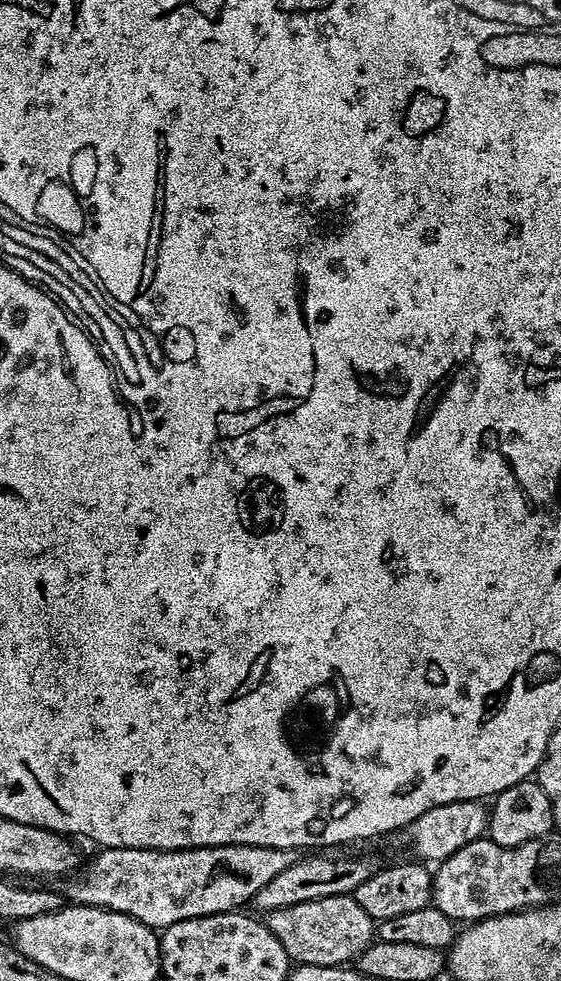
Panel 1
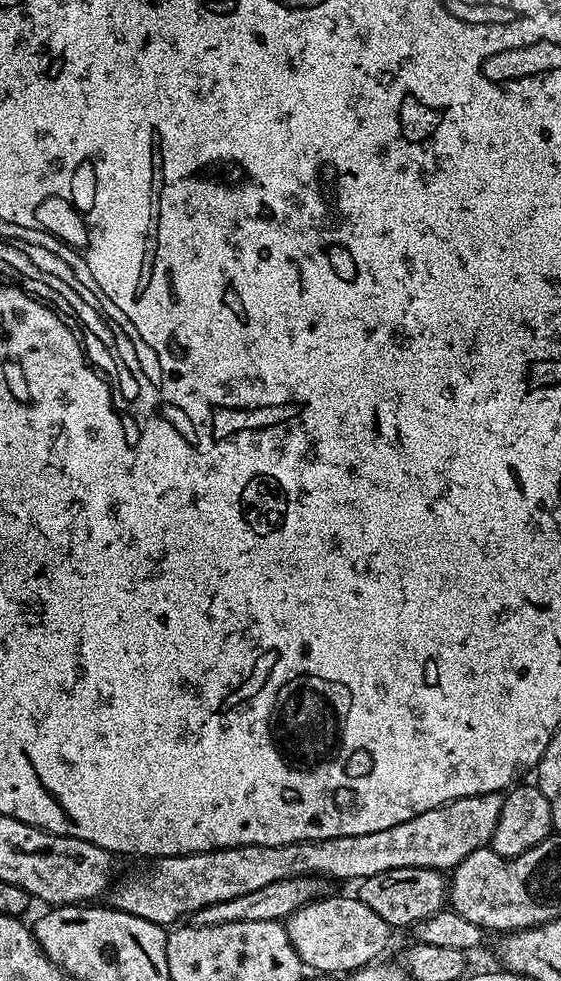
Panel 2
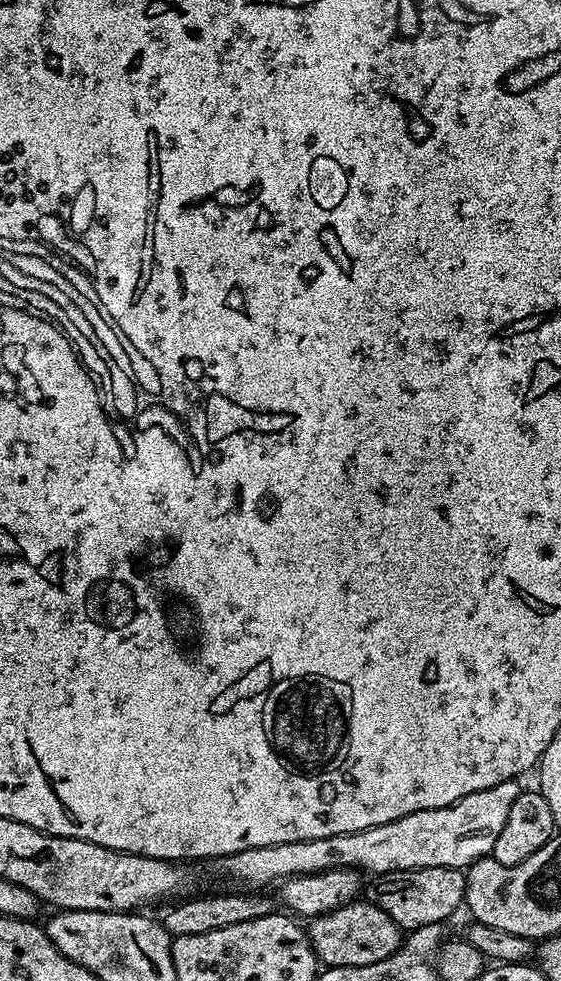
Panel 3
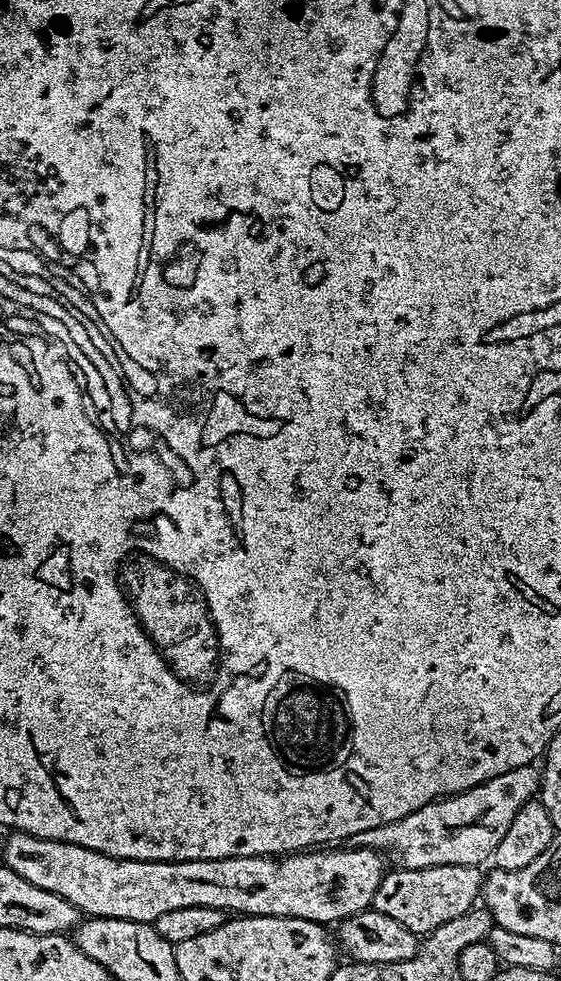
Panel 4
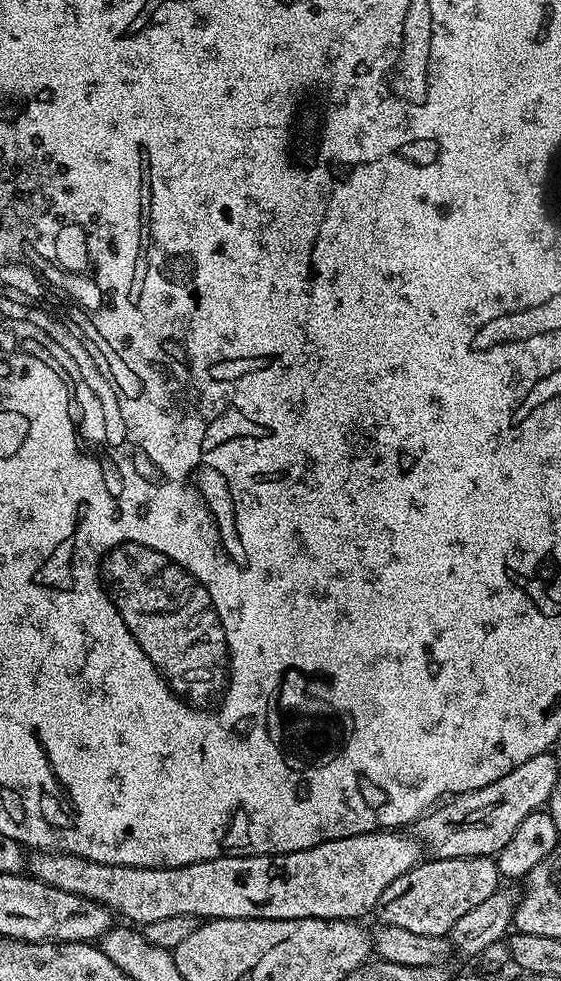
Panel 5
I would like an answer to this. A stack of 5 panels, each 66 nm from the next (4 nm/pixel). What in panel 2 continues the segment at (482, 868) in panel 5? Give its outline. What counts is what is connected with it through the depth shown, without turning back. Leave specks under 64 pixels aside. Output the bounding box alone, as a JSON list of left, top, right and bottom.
[358,868,448,930]

